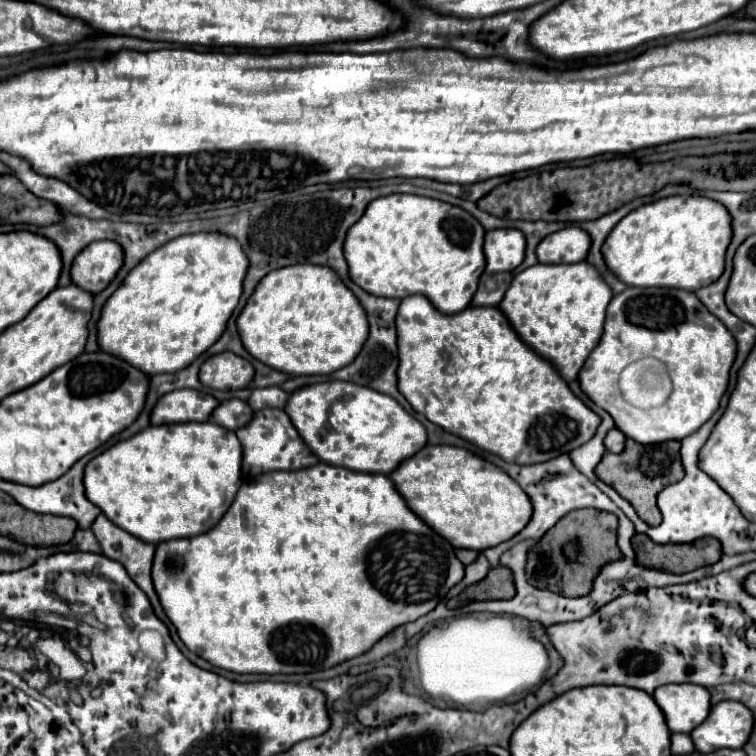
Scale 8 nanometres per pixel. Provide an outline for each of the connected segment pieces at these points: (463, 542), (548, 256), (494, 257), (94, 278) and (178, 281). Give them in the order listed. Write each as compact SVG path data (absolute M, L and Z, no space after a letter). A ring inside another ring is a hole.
M427 446L389 478L413 512L455 548L493 548L521 532L533 514L529 496L509 474L465 448Z
M569 226L543 238L537 248L537 258L545 264L583 262L589 254L589 246L591 236L577 226Z
M515 228L491 230L485 234L485 272L511 272L525 258L525 236Z
M113 240L89 244L73 262L71 280L79 288L99 294L123 266L123 248Z
M197 232L169 240L161 248L153 250L147 260L141 260L141 264L125 276L121 286L107 300L101 320L97 322L101 350L127 360L149 376L183 370L225 332L227 320L239 304L247 270L247 254L233 236L221 232Z

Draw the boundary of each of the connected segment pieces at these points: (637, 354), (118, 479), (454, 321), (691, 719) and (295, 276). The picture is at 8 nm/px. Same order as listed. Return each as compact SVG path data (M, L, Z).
M625 288L621 294L615 294L607 306L605 332L597 348L589 354L585 366L581 368L579 382L583 392L595 404L605 408L613 416L615 426L619 426L619 430L627 438L639 440L641 444L657 444L663 440L683 440L685 436L701 428L719 408L721 396L725 394L729 384L729 370L735 362L735 356L737 356L735 338L731 336L727 326L717 316L713 316L693 292L679 290L679 288Z
M185 422L149 426L129 440L117 442L103 454L95 456L87 464L87 498L99 504L101 512L119 528L159 544L171 538L191 538L211 530L231 506L241 486L241 460L243 448L233 430L227 430L215 422Z
M407 296L397 312L397 332L399 392L413 410L503 460L539 464L569 454L589 442L601 422L571 392L557 368L523 344L495 306L467 306L457 314L441 314L425 296Z
M665 684L653 692L671 732L695 730L711 710L711 694L697 684Z
M295 264L295 266L285 266L275 272L269 272L257 284L247 306L239 314L237 328L243 340L243 346L251 356L291 376L333 374L335 370L355 360L355 356L361 352L369 336L367 314L361 302L357 300L357 296L341 282L341 278L333 268L315 266L315 264Z

